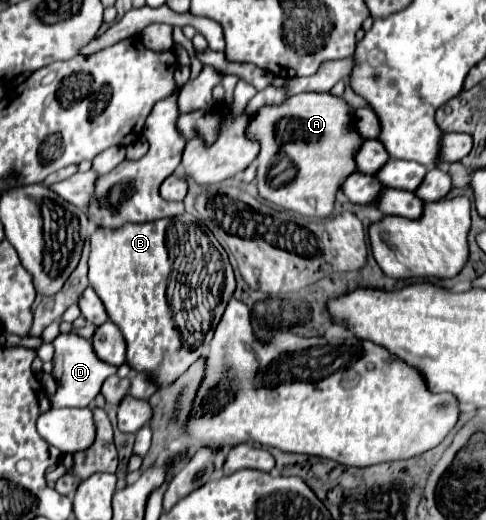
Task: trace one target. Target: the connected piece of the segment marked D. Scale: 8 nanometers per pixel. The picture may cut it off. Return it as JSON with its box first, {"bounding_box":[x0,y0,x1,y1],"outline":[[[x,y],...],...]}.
{"bounding_box":[52,333,118,407],"outline":[[[60,333],[54,341],[54,359],[52,375],[58,383],[58,391],[52,397],[52,407],[90,407],[94,397],[100,393],[100,387],[106,377],[114,375],[118,367],[104,363],[92,349],[92,343],[76,333]]]}

